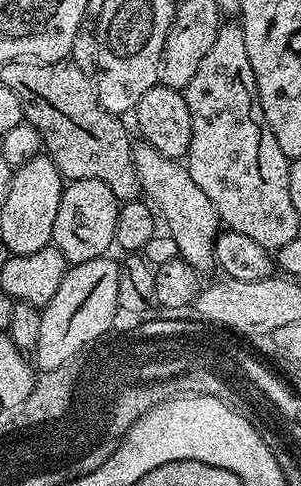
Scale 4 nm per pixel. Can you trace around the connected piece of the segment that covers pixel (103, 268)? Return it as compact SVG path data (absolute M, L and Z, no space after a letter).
M109 258L72 264L65 272L63 285L59 285L55 297L51 297L49 304L41 311L39 341L35 348L35 363L41 371L65 366L69 358L80 356L88 343L89 347L110 334L109 326L113 318L119 315L117 298L121 263Z

